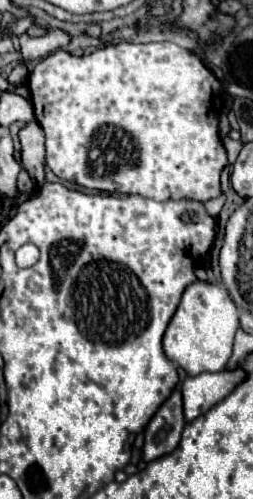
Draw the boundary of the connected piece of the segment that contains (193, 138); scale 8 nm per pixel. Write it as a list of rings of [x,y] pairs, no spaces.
[[[161,41],[161,43],[117,43],[117,45],[107,45],[103,49],[97,49],[91,55],[71,55],[63,49],[47,55],[45,59],[37,61],[31,65],[29,71],[29,91],[31,91],[31,103],[35,111],[35,119],[45,131],[45,145],[47,145],[47,167],[63,181],[77,183],[87,189],[97,189],[105,193],[121,193],[121,195],[143,195],[147,199],[155,201],[167,201],[167,199],[195,199],[199,203],[205,203],[209,199],[219,197],[221,191],[221,171],[229,165],[227,151],[223,147],[221,135],[219,135],[219,115],[221,115],[221,101],[219,101],[219,111],[217,111],[217,99],[221,99],[221,83],[217,77],[205,67],[205,63],[193,55],[191,51],[171,43],[171,41]]]

